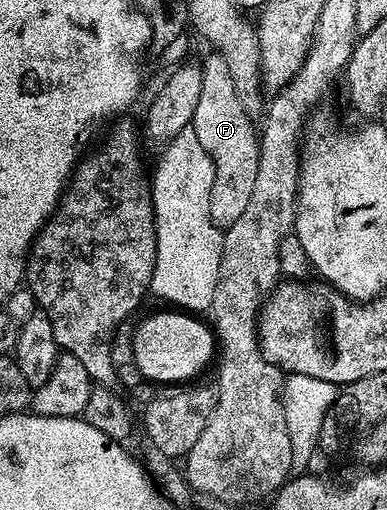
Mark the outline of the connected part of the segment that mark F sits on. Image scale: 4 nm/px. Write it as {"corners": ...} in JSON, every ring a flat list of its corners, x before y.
{"corners":[[211,55,206,62,201,62,200,68,202,86,200,87,200,101,196,103,192,128,196,131,196,139,200,139,200,147,208,151,214,164,210,217,215,225,225,227,236,223,244,207,248,207,252,187,256,183,260,137,256,132,255,122,241,107,240,99,237,98,236,89,232,83,232,75,228,73,224,59]]}

